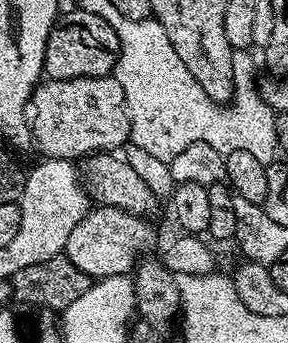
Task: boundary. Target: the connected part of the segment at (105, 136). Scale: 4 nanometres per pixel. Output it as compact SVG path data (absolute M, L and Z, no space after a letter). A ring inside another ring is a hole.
M112 74L102 77L76 77L66 81L45 79L37 84L28 102L28 124L32 128L35 151L40 151L39 155L49 160L80 162L98 152L112 154L129 143L131 134L126 98Z

